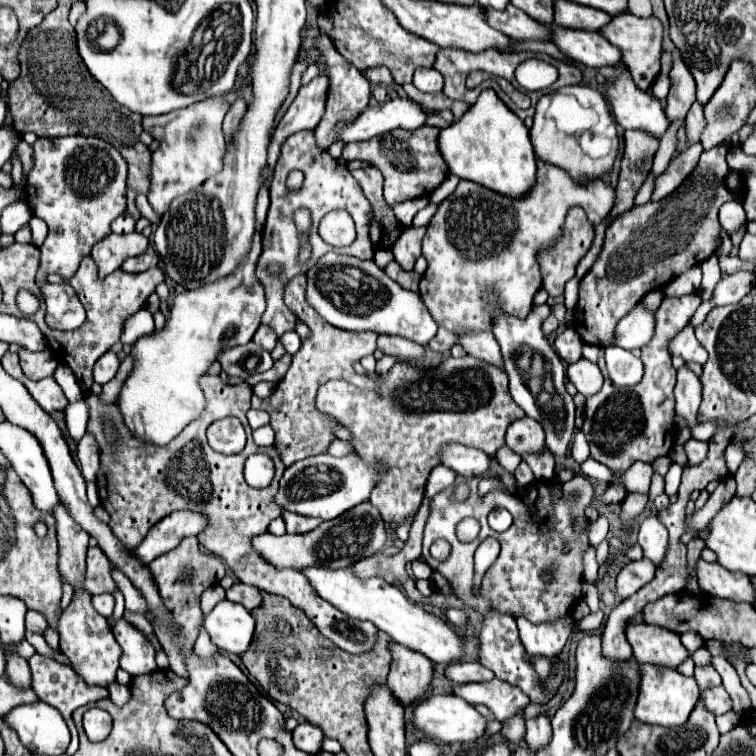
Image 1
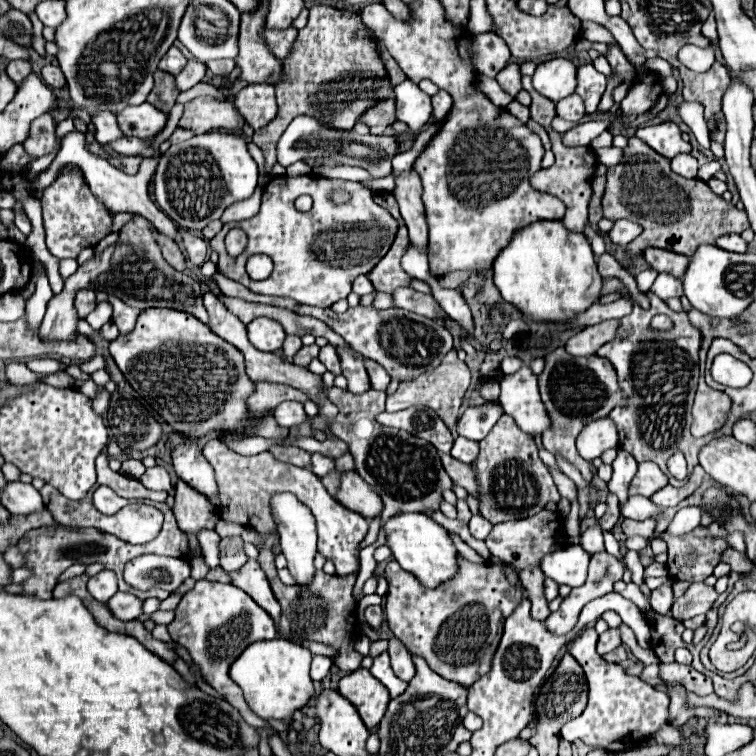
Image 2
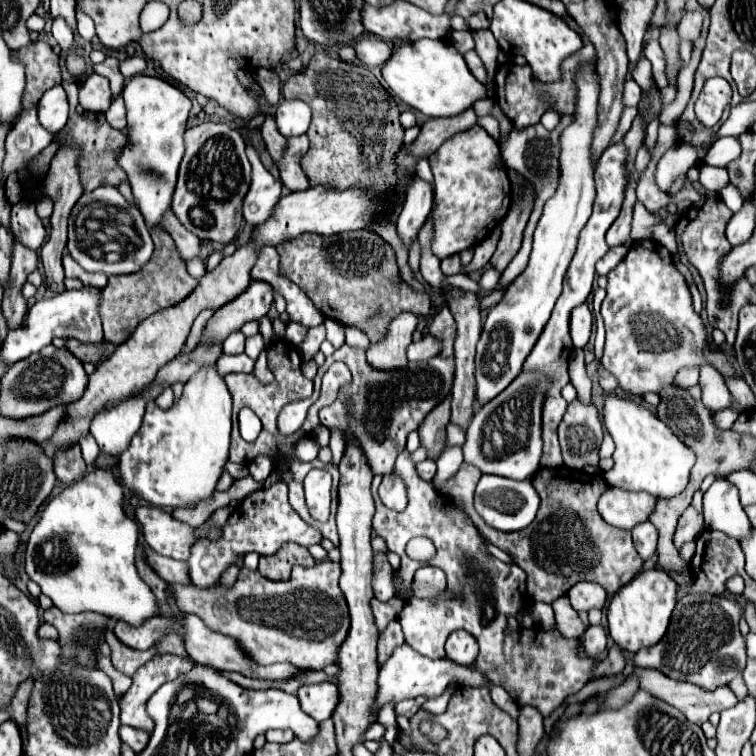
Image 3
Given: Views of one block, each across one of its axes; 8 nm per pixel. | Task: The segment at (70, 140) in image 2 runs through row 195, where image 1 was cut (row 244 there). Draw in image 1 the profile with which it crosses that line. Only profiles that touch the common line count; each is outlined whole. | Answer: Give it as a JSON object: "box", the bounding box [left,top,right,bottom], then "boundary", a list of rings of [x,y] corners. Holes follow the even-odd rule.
{"box":[28,216,148,276],"boundary":[[[32,216],[32,220],[28,224],[30,224],[30,230],[32,230],[32,244],[40,246],[48,236],[48,228],[46,228],[44,220],[40,220],[38,216]],[[138,232],[110,234],[92,248],[92,258],[98,266],[100,276],[106,276],[118,270],[126,258],[138,256],[146,252],[146,248],[148,248],[148,240],[144,234],[138,234]]]}

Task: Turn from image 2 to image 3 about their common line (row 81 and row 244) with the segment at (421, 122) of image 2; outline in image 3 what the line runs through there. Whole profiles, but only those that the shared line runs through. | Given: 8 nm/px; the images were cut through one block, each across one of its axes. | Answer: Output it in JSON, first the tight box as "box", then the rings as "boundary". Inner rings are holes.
{"box":[398,174,432,248],"boundary":[[[418,174],[412,176],[402,212],[398,216],[398,232],[406,248],[410,248],[412,240],[416,240],[420,228],[424,226],[430,210],[432,210],[432,184],[422,180]]]}

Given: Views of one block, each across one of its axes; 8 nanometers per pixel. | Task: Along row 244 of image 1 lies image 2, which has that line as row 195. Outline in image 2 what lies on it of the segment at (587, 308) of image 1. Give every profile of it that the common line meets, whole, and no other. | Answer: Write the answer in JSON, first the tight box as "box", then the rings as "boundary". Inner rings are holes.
{"box":[602,136,750,264],"boundary":[[[636,136],[628,138],[628,146],[624,148],[624,158],[620,160],[618,166],[608,168],[606,180],[608,182],[606,182],[606,192],[602,198],[602,216],[608,220],[626,218],[626,220],[638,222],[644,228],[644,232],[626,246],[628,264],[632,264],[638,256],[642,256],[646,248],[662,248],[662,250],[692,258],[700,244],[714,244],[716,238],[724,234],[740,234],[750,228],[746,212],[740,212],[730,202],[724,202],[706,186],[706,182],[696,178],[688,180],[674,174],[670,168],[670,160],[660,158],[660,154],[656,154],[650,146],[644,146],[644,142],[640,142]]]}

